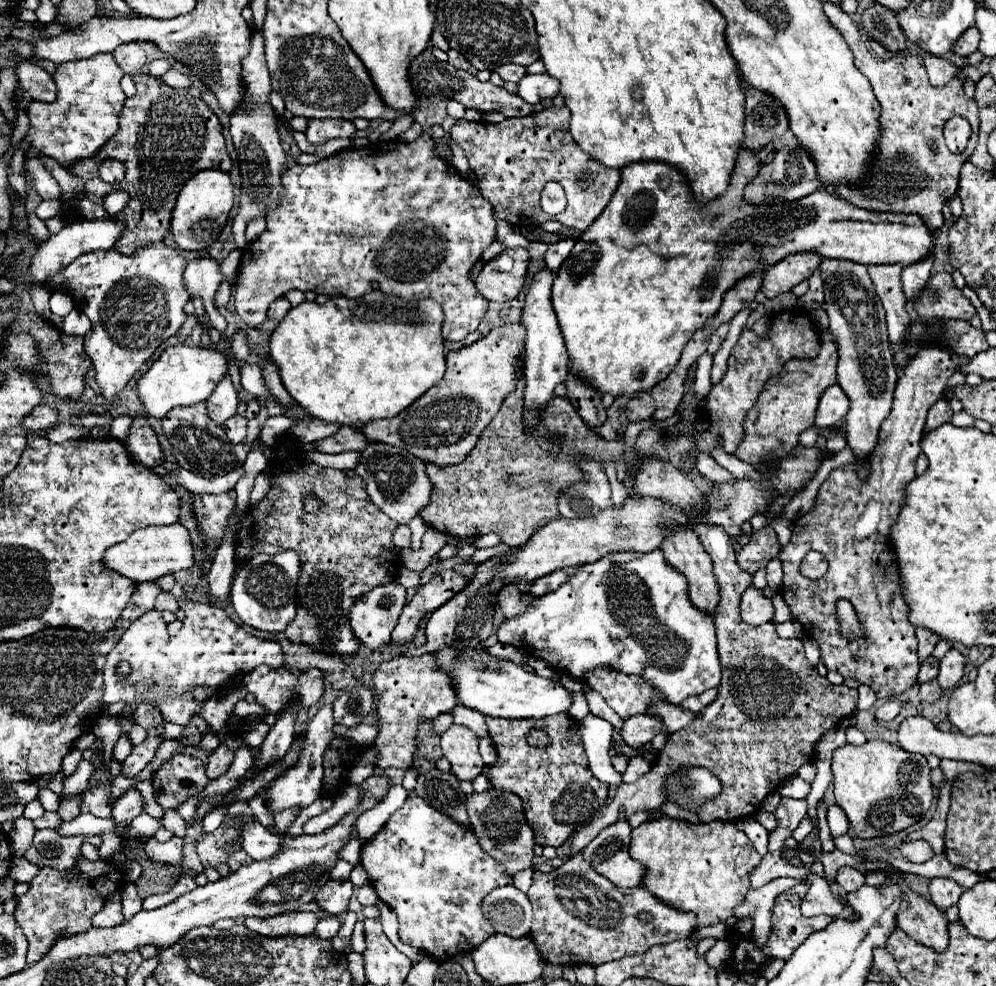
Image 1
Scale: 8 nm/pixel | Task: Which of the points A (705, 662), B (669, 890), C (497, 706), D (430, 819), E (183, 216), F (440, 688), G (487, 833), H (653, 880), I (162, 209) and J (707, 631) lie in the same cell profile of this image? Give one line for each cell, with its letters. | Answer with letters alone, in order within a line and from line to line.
A J
B H
C
D
E
F
G
I

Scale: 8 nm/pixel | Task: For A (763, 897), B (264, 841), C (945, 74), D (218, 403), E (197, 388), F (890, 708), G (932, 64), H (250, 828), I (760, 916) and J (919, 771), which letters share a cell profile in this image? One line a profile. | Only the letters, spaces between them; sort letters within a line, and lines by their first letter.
A I
B H
C G
D
E
F
J

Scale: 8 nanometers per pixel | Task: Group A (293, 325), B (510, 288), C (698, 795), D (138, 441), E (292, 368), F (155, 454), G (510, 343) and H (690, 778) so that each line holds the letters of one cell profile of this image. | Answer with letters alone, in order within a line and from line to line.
A E
B
C H
D F
G

